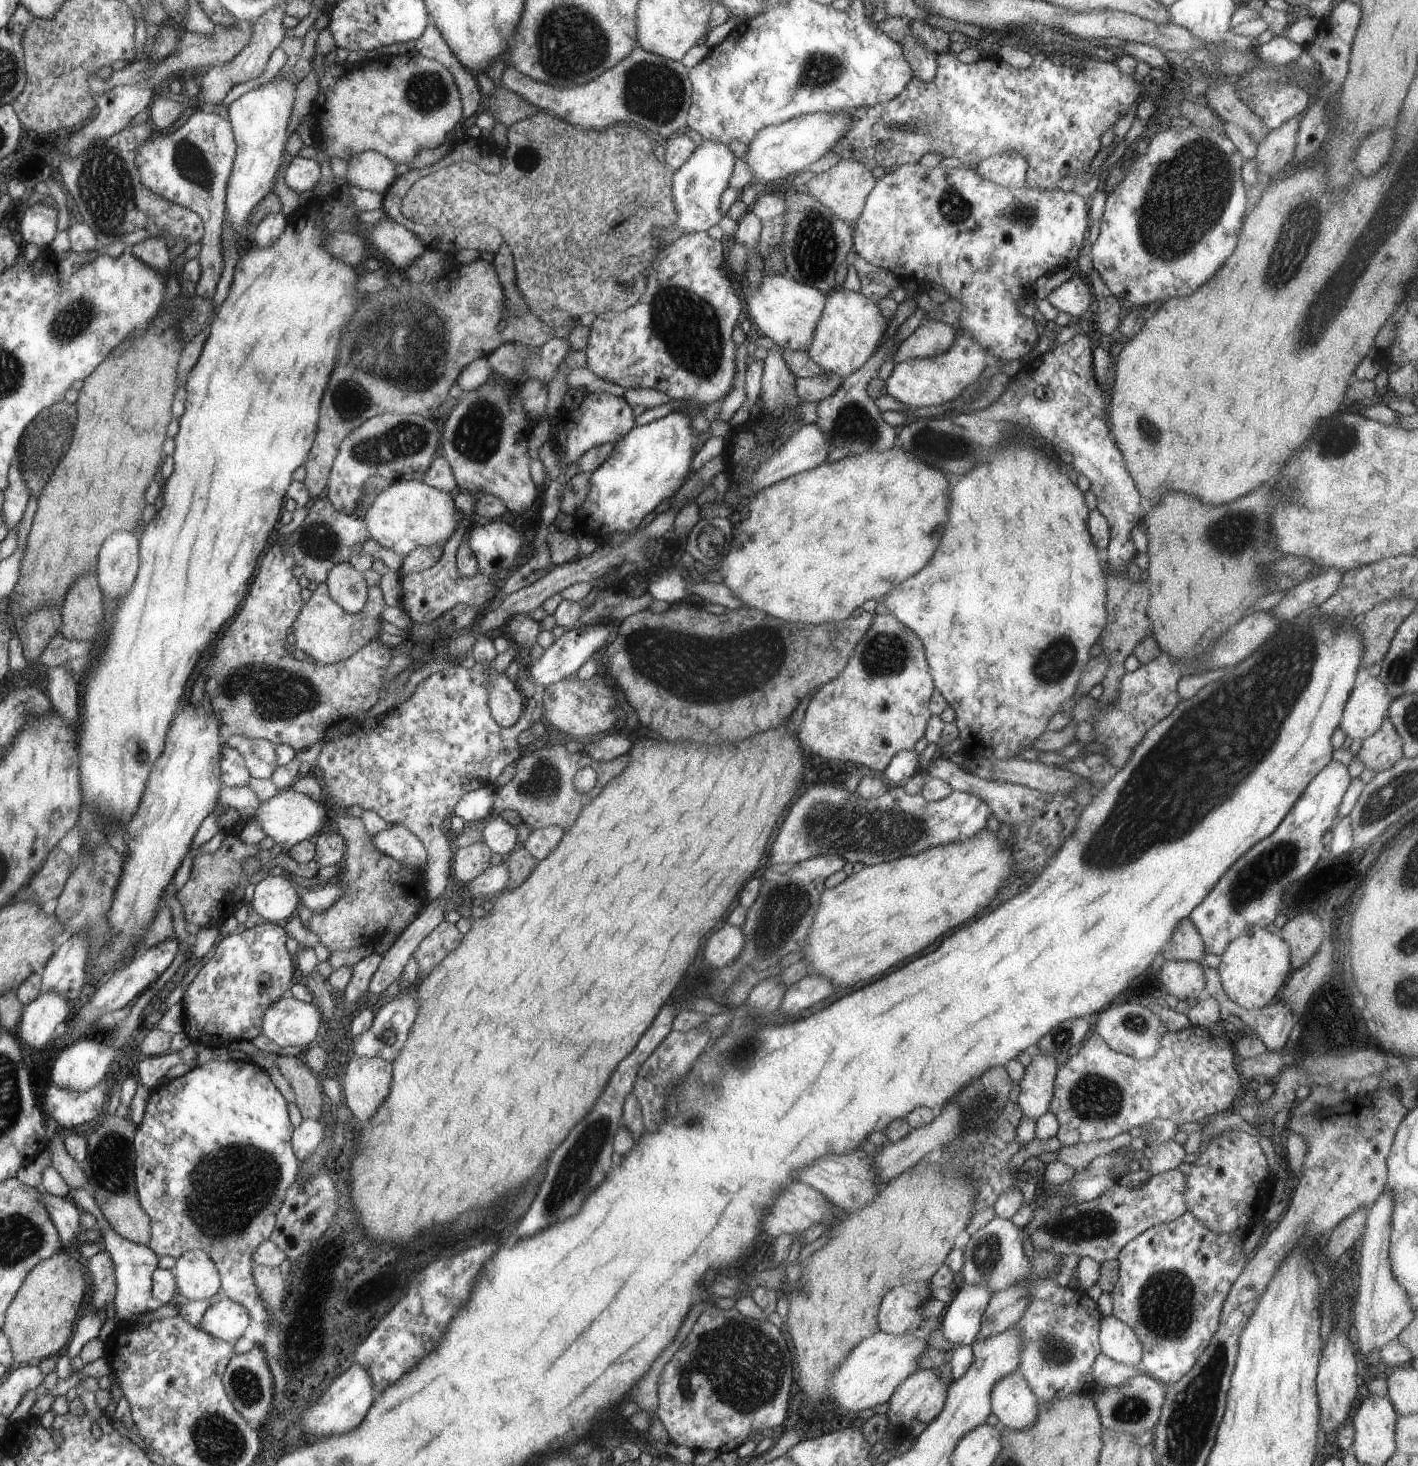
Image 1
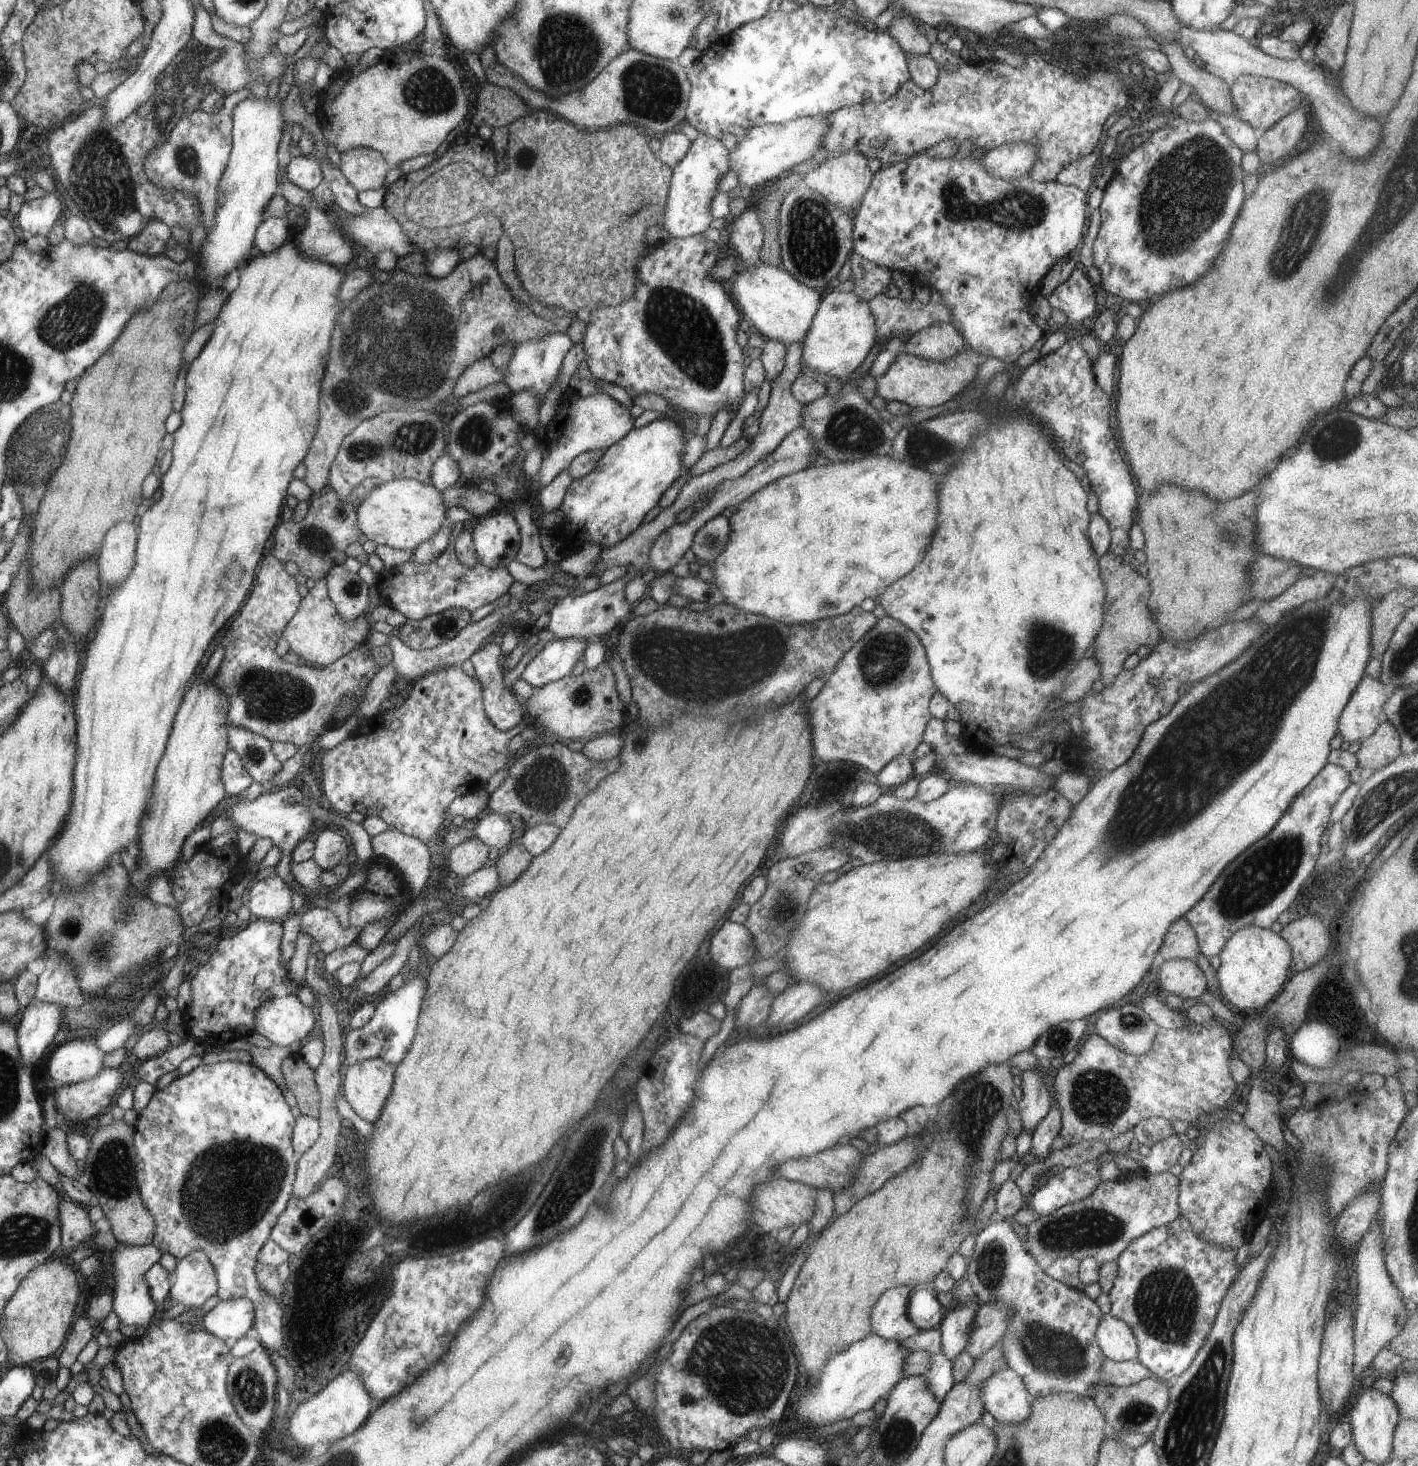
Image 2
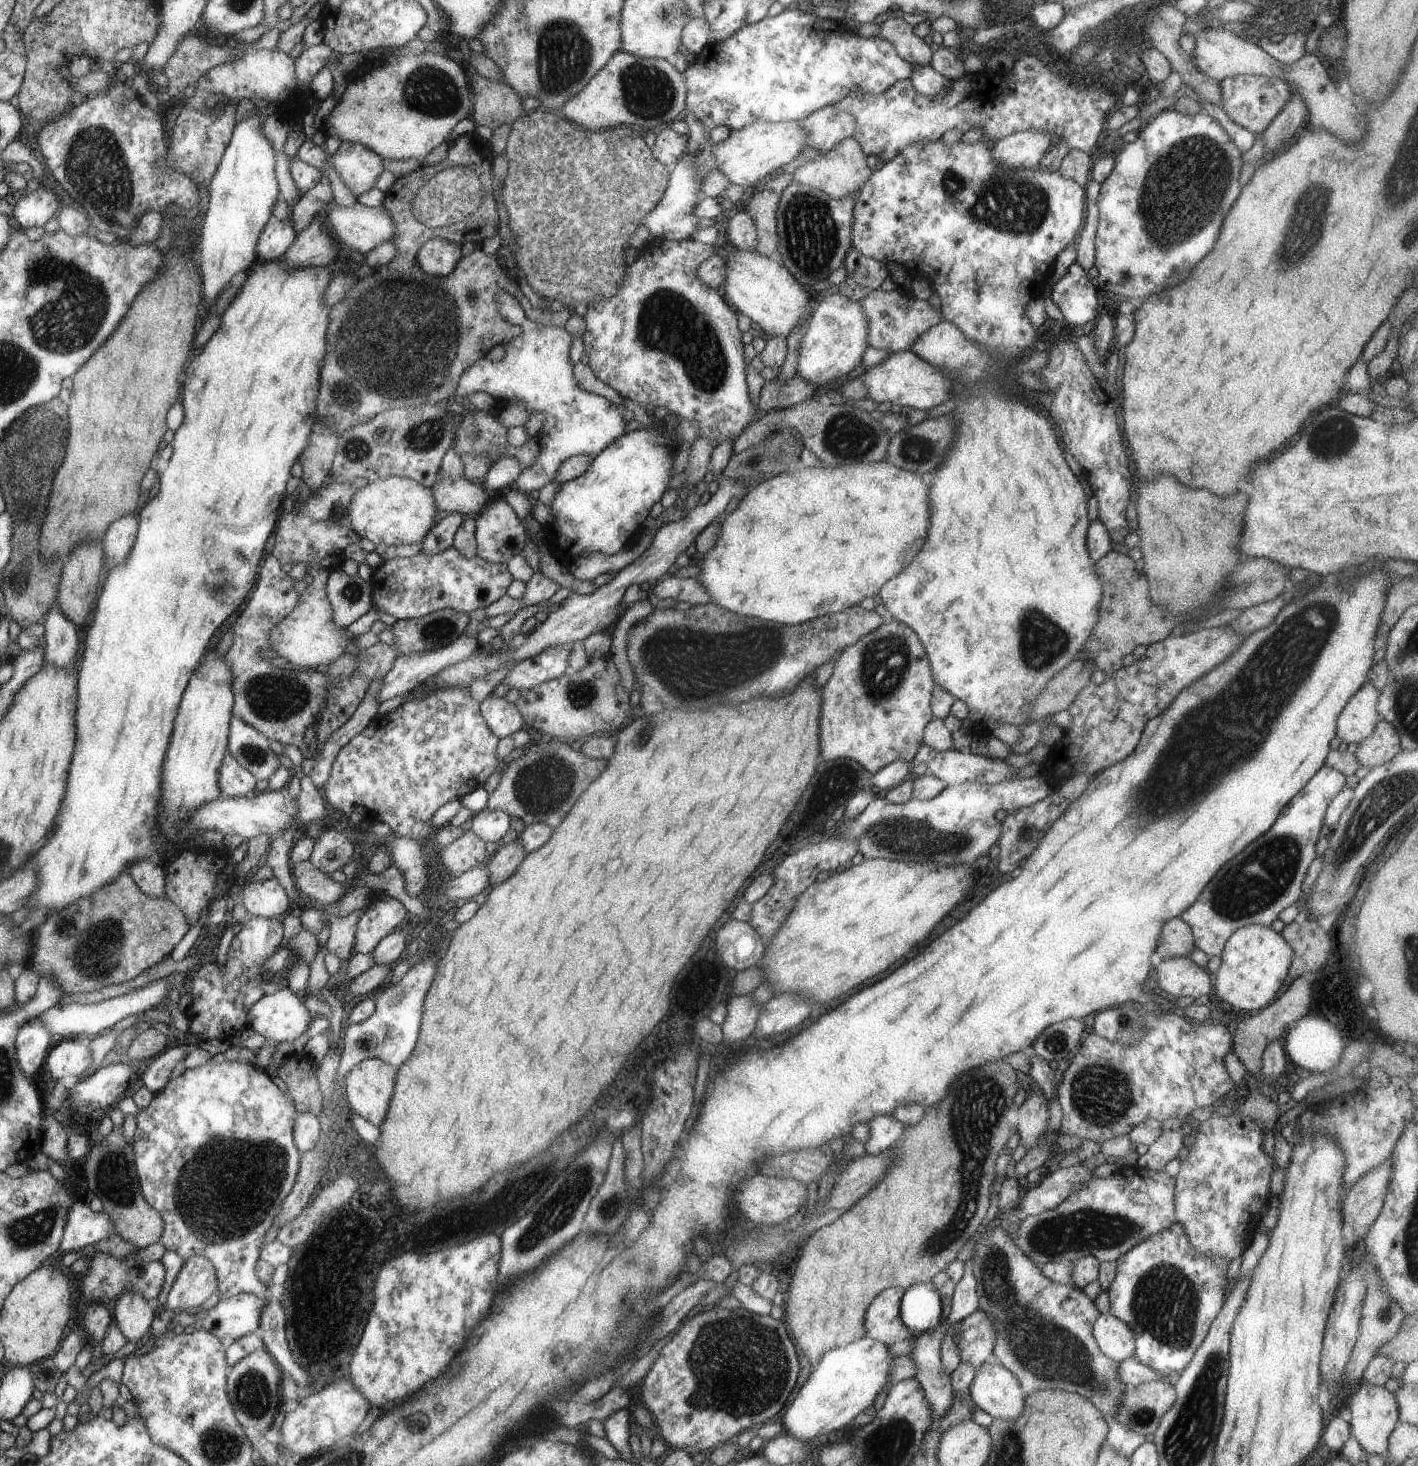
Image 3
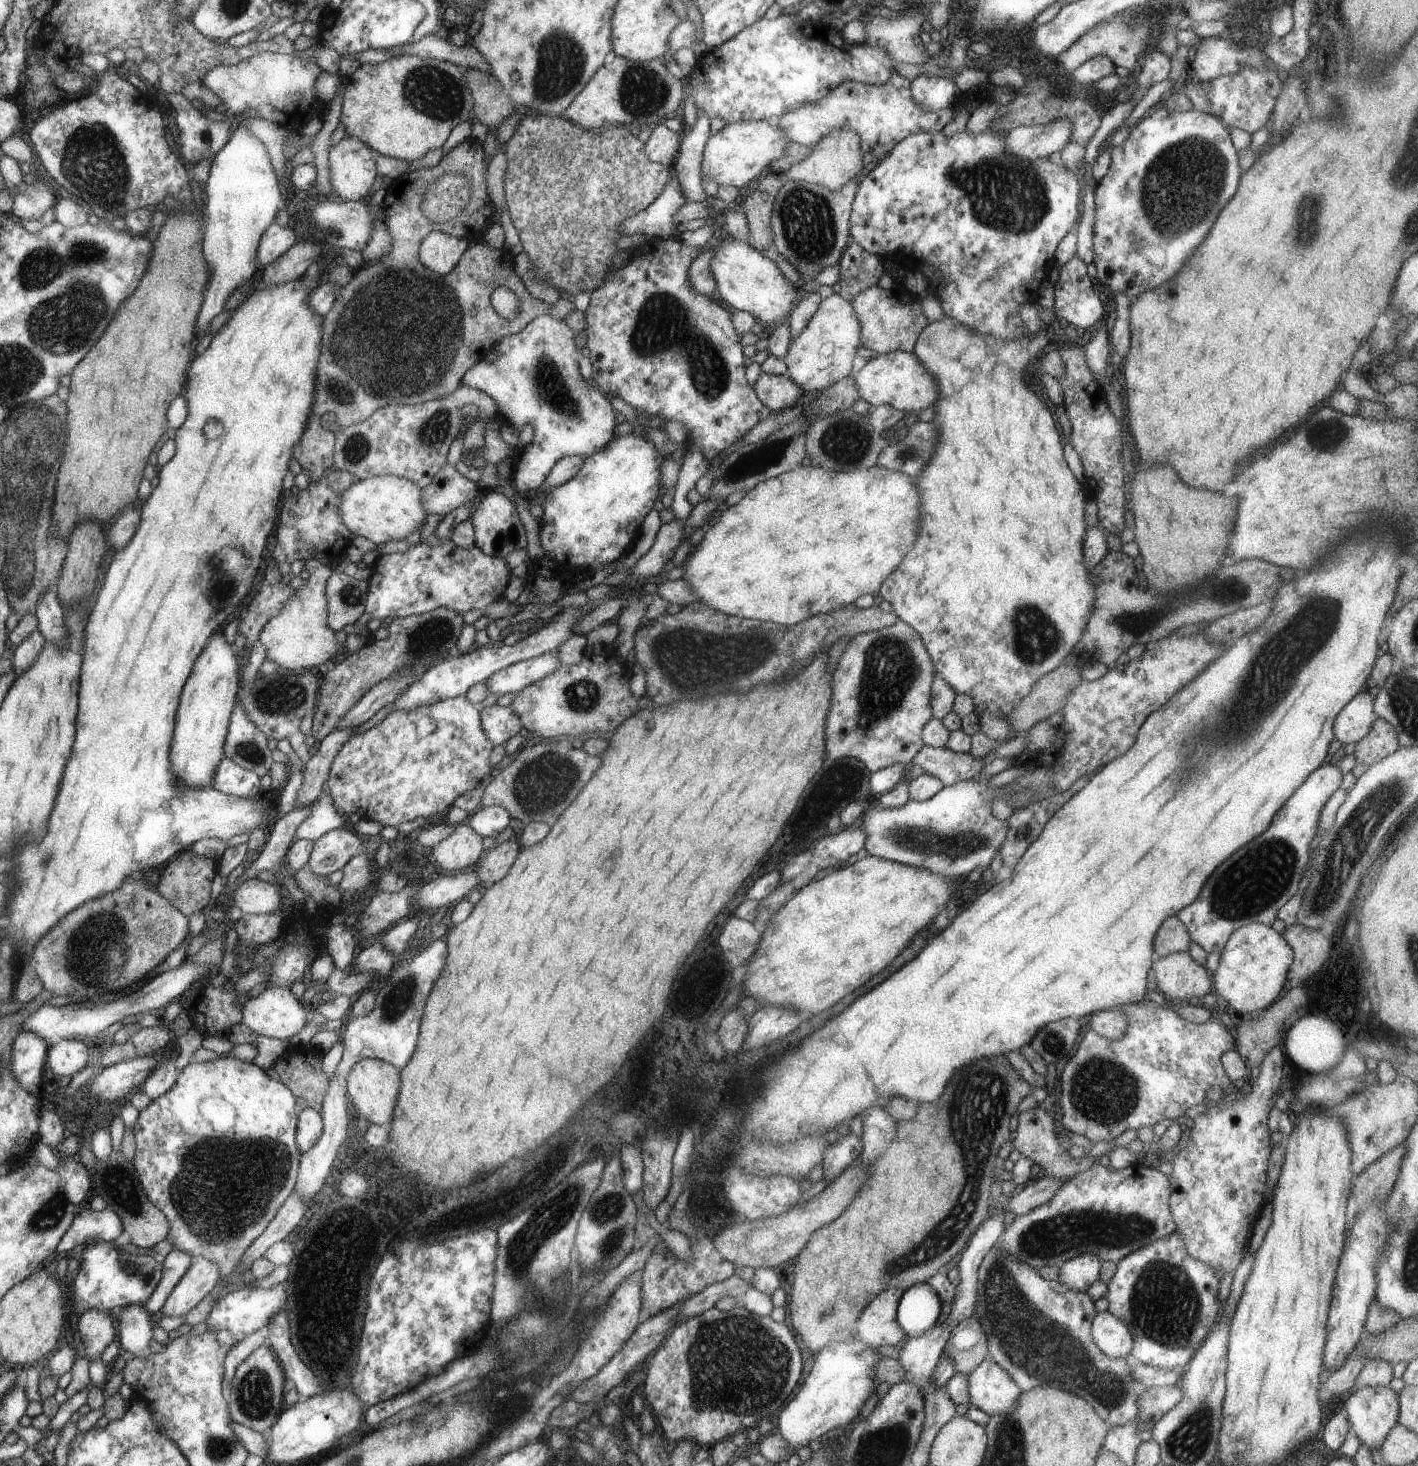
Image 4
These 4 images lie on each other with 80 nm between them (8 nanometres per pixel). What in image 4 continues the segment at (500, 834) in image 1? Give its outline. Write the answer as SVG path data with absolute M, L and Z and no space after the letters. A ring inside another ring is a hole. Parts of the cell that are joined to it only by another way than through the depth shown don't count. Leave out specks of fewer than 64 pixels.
M500 806L483 807L466 820L466 823L480 837L496 838L504 828L509 826L511 817Z

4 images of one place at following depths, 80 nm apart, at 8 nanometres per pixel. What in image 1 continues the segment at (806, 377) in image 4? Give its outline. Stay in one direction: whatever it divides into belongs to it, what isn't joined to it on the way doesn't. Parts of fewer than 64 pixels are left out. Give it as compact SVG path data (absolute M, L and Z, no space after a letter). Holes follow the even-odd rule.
M837 287L830 295L814 332L808 356L828 373L848 377L859 370L879 349L887 331L889 320L882 314L879 304L861 293Z

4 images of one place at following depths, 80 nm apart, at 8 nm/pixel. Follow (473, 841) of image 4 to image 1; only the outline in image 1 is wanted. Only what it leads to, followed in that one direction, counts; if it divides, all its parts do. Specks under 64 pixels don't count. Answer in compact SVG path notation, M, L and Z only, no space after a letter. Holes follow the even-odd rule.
M484 842L474 843L467 847L455 847L453 850L453 876L459 885L471 883L490 867L492 851Z

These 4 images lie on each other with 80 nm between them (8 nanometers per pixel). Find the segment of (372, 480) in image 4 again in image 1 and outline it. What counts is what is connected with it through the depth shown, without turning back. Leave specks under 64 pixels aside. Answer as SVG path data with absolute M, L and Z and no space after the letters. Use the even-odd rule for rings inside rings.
M394 481L365 512L370 536L385 549L405 557L420 547L442 547L457 532L460 512L449 492L434 489L420 481Z

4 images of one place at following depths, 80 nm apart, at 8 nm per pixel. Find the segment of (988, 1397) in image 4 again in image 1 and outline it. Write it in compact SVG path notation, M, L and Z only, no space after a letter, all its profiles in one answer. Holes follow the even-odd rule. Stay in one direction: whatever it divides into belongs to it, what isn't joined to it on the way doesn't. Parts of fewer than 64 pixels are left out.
M1020 1373L1002 1378L991 1393L992 1413L1007 1431L1030 1429L1038 1417L1038 1398Z

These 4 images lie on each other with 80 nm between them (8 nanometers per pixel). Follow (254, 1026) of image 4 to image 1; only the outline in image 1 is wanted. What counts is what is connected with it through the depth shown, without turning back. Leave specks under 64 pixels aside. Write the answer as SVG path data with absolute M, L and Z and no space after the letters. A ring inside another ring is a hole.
M294 996L281 998L263 1017L263 1034L278 1046L301 1046L306 1050L320 1032L322 1010Z

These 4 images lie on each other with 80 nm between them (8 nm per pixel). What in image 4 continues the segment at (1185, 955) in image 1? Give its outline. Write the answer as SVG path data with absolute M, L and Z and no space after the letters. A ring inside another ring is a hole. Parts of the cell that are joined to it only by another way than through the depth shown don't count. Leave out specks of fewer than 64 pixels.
M1176 915L1170 916L1162 922L1154 938L1153 951L1159 957L1169 956L1176 952L1189 953L1191 942L1186 926L1182 925Z

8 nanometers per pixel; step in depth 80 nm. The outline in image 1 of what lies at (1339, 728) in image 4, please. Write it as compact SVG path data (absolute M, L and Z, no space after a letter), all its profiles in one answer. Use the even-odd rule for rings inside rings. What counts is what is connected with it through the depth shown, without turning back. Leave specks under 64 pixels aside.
M1365 676L1351 690L1339 728L1351 739L1364 741L1382 727L1392 701L1378 677Z

